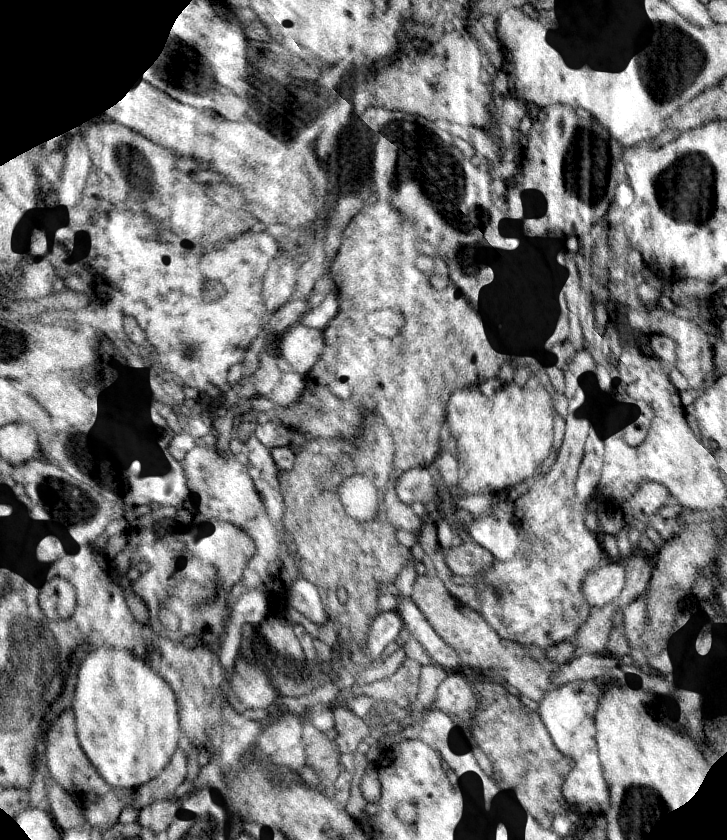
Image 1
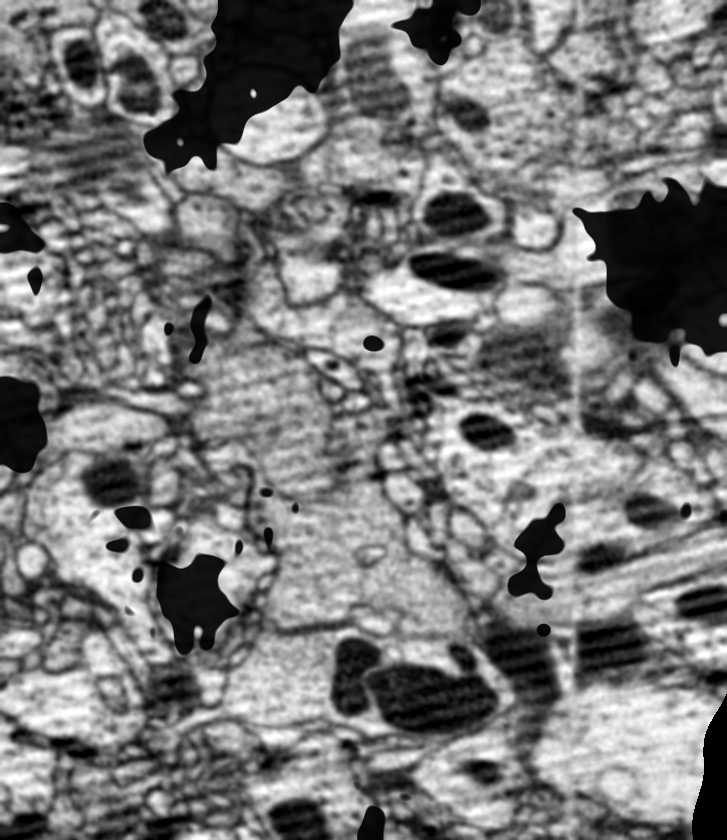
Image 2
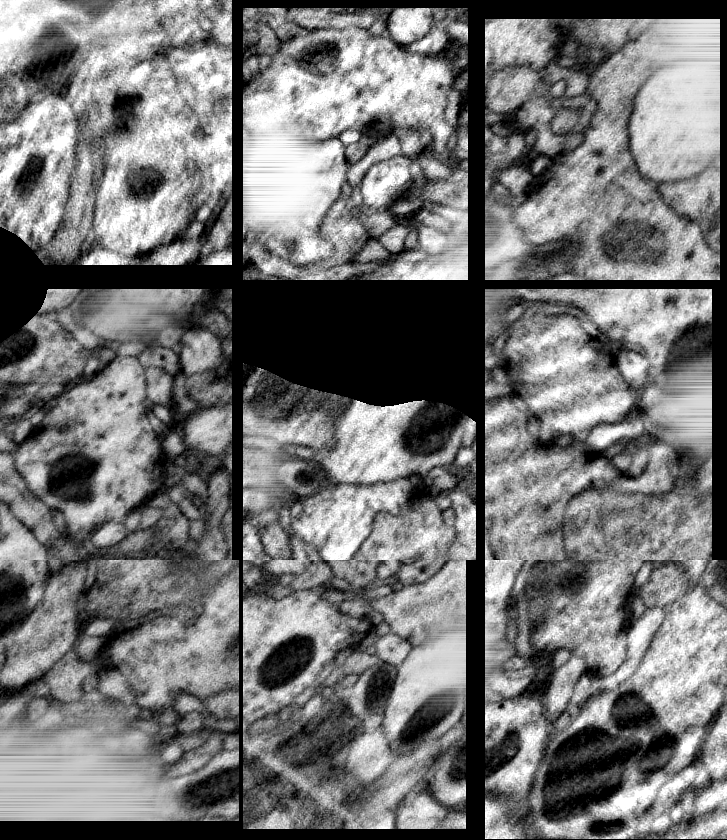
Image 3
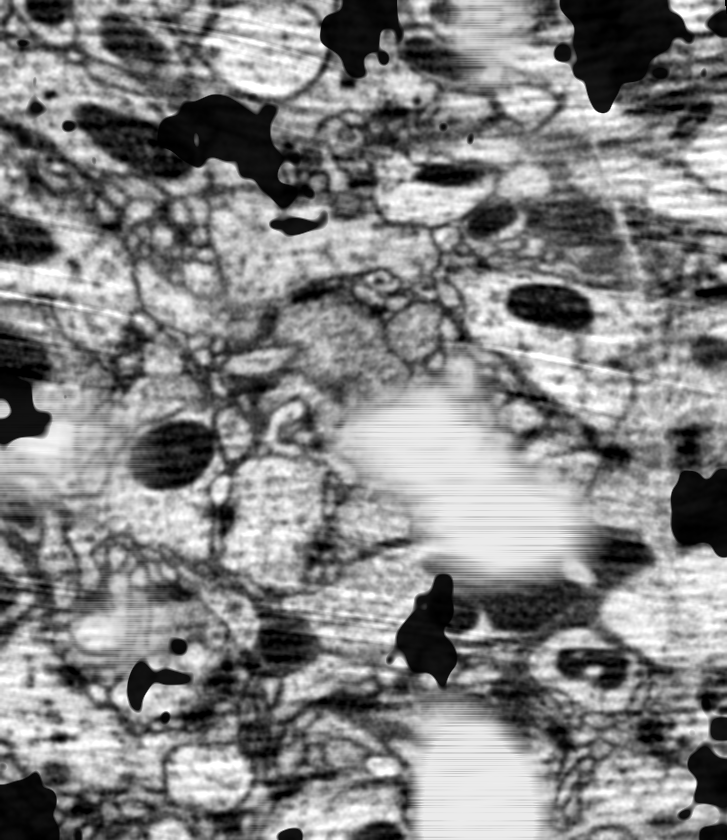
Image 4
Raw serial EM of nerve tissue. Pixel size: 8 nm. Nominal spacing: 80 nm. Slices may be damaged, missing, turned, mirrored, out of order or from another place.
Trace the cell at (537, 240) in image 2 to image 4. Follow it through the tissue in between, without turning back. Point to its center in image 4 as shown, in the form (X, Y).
(524, 104)

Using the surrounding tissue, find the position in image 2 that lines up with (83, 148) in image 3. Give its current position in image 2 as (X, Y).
(654, 575)

